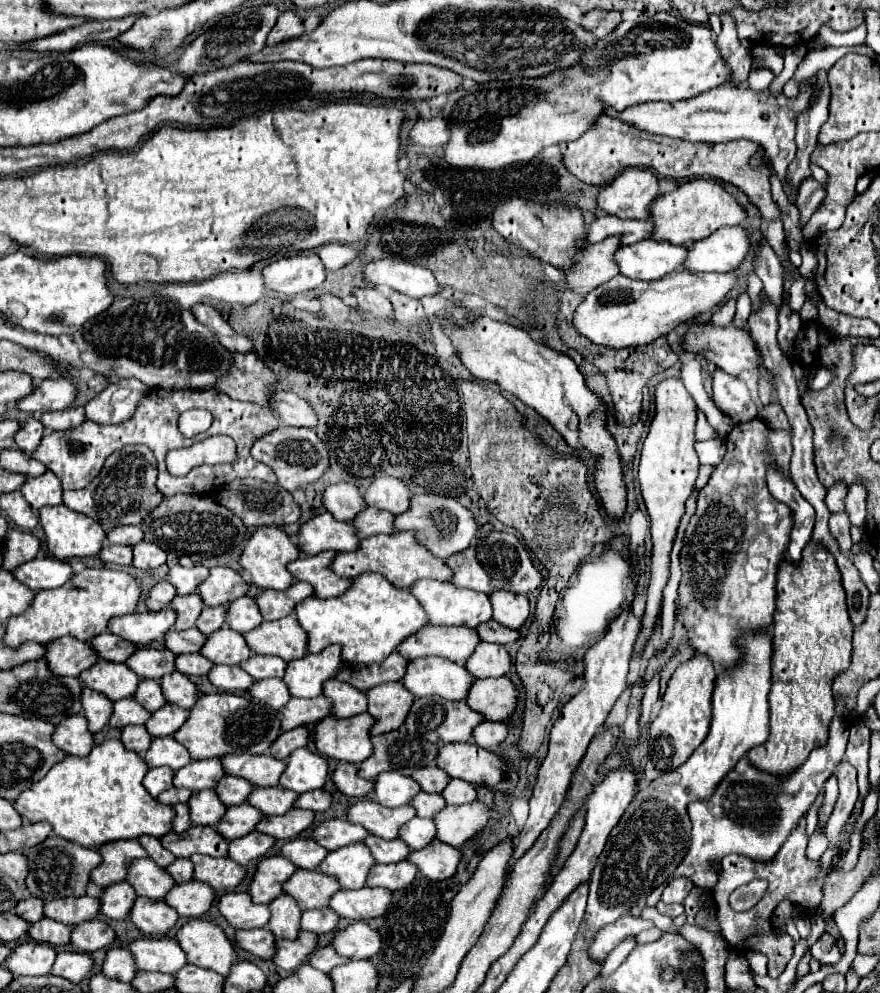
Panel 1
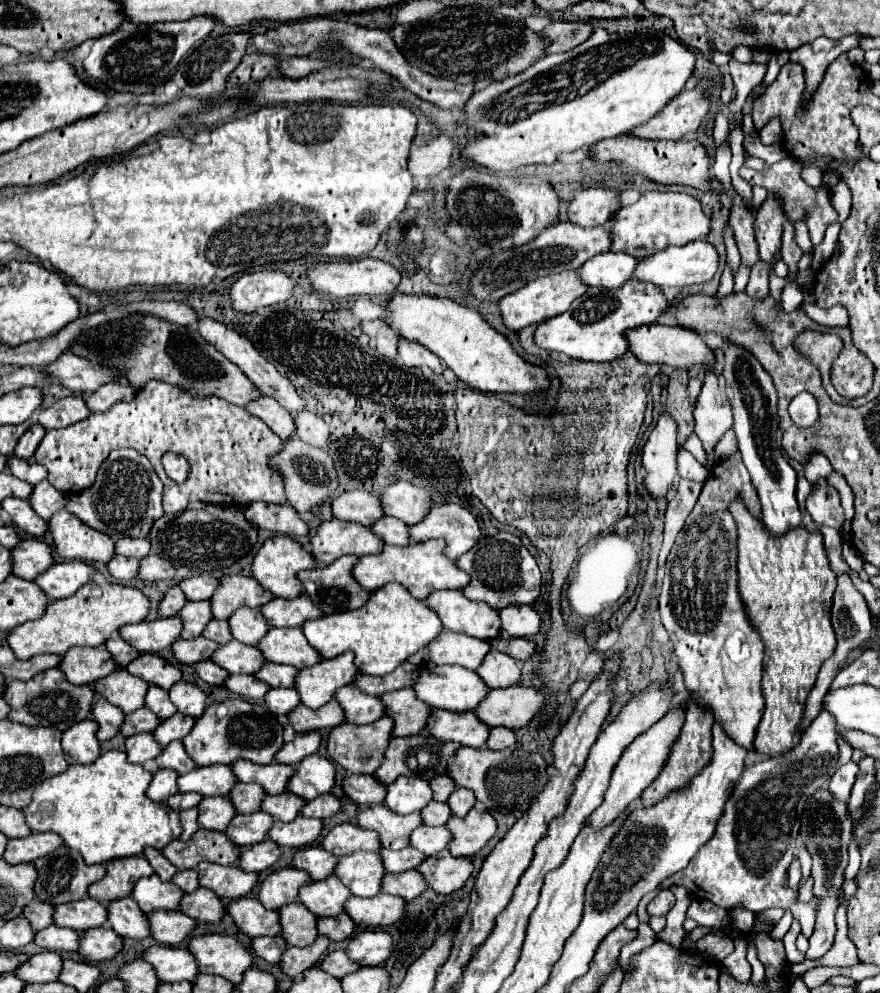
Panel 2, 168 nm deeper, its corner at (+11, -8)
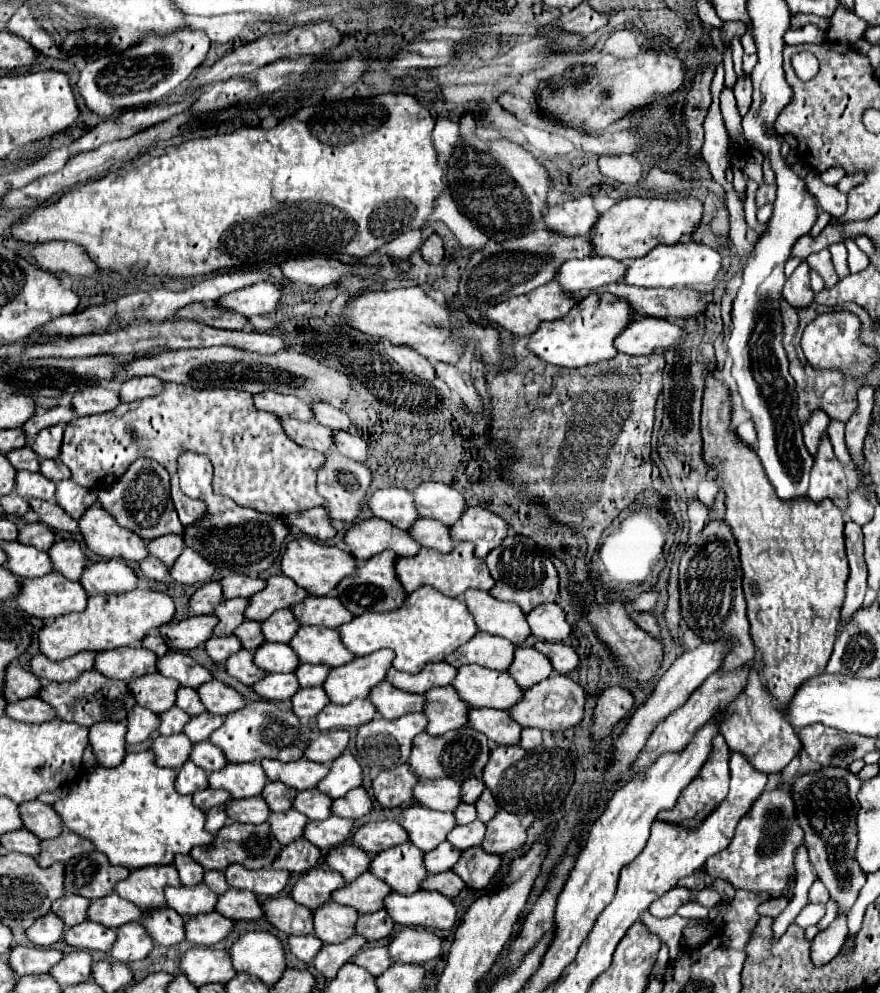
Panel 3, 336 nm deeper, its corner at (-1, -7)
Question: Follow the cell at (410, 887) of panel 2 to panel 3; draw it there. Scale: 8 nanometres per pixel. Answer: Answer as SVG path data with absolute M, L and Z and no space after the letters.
M444 871L444 873L430 875L430 879L426 879L426 883L422 883L422 889L440 891L446 897L458 897L460 891L466 889L466 883L454 871Z

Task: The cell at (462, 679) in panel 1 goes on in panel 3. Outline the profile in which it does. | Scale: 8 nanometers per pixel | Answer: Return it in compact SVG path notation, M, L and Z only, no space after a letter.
M480 665L460 667L452 685L462 695L462 699L470 703L470 707L492 707L508 711L524 697L524 691L508 673L492 671Z

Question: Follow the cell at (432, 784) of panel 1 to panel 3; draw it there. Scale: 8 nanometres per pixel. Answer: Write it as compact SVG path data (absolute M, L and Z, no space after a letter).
M466 779L466 783L462 783L462 799L466 803L476 803L482 795L482 791L486 789L486 785L480 779Z

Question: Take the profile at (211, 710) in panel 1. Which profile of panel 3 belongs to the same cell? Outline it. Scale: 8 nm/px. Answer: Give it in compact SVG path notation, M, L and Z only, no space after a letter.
M254 701L248 703L242 711L234 711L226 715L226 723L210 735L210 741L226 751L230 763L248 763L260 759L278 759L278 761L298 761L308 743L310 729L302 727L300 719L292 711L282 711L272 703Z

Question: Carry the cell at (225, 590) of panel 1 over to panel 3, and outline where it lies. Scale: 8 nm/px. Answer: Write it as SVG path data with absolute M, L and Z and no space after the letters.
M278 575L268 577L268 585L264 591L250 599L250 607L246 609L246 619L264 621L278 609L288 609L298 605L308 597L308 591L298 587L292 579Z

